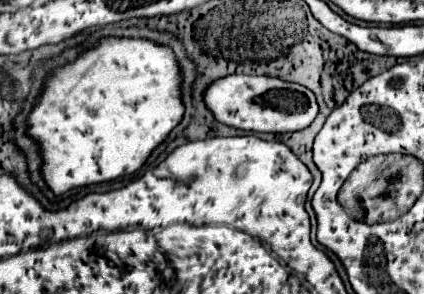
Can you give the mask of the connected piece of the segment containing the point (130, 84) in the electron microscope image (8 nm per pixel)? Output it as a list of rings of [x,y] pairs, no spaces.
[[[103,38],[95,48],[81,54],[77,62],[57,70],[39,104],[29,114],[27,130],[41,146],[43,174],[49,186],[61,194],[75,186],[89,186],[133,174],[183,118],[185,110],[179,84],[181,74],[173,50],[135,38]]]

